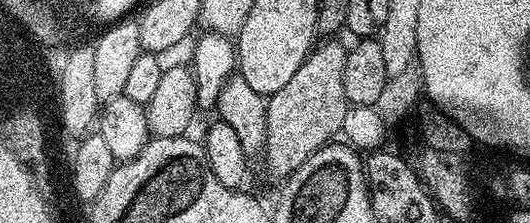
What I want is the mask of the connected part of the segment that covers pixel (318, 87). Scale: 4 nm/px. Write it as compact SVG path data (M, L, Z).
M328 37L317 42L312 51L298 65L298 73L278 89L268 99L268 112L266 113L266 145L262 152L264 167L277 181L283 181L289 175L293 175L307 159L325 143L333 142L340 135L342 121L346 118L346 109L350 106L346 97L346 88L342 86L342 65L346 65L348 47L340 44L341 40L336 37Z

